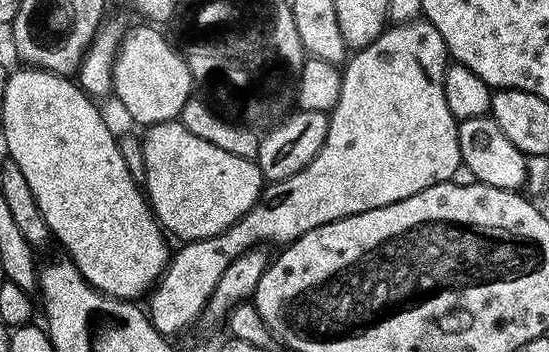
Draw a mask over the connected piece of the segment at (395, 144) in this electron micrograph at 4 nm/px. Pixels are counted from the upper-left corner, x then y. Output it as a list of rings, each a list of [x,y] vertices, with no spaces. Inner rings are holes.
[[[417,18],[411,22],[393,23],[391,26],[385,27],[384,31],[380,33],[380,36],[374,43],[366,45],[365,48],[353,51],[347,57],[346,63],[342,68],[340,78],[342,90],[340,91],[338,102],[333,106],[329,115],[326,142],[322,142],[322,150],[318,150],[315,158],[302,170],[298,170],[298,174],[294,174],[290,178],[271,181],[261,191],[260,197],[254,202],[254,206],[250,210],[246,210],[246,214],[241,220],[234,222],[234,226],[222,230],[222,234],[218,234],[217,236],[181,243],[179,245],[181,248],[177,252],[175,249],[171,253],[168,267],[164,270],[164,275],[156,281],[149,295],[149,298],[151,297],[150,306],[148,305],[149,319],[155,328],[165,336],[171,336],[171,334],[182,331],[199,312],[201,315],[207,309],[208,300],[214,292],[214,286],[218,286],[218,278],[222,278],[222,270],[226,270],[226,266],[230,266],[230,262],[234,262],[234,258],[246,254],[254,247],[269,246],[268,244],[287,246],[292,241],[297,240],[302,234],[306,234],[323,224],[334,222],[338,218],[346,218],[347,216],[353,216],[366,210],[378,210],[382,206],[390,206],[394,202],[402,202],[402,198],[410,198],[410,194],[418,194],[418,190],[426,190],[435,184],[449,183],[454,174],[454,170],[458,170],[458,166],[460,165],[458,122],[454,118],[454,114],[450,114],[450,106],[446,106],[446,94],[444,93],[444,72],[448,68],[449,63],[448,47],[446,46],[446,42],[442,42],[442,34],[438,34],[438,30],[434,30],[431,22],[423,18]]]

